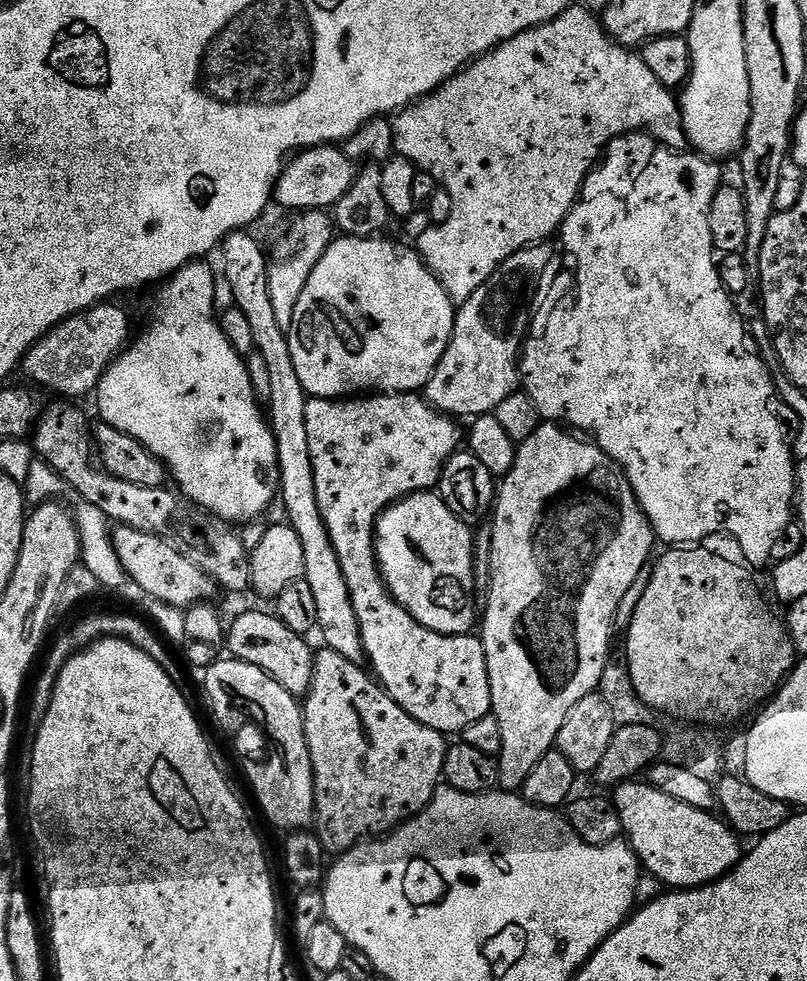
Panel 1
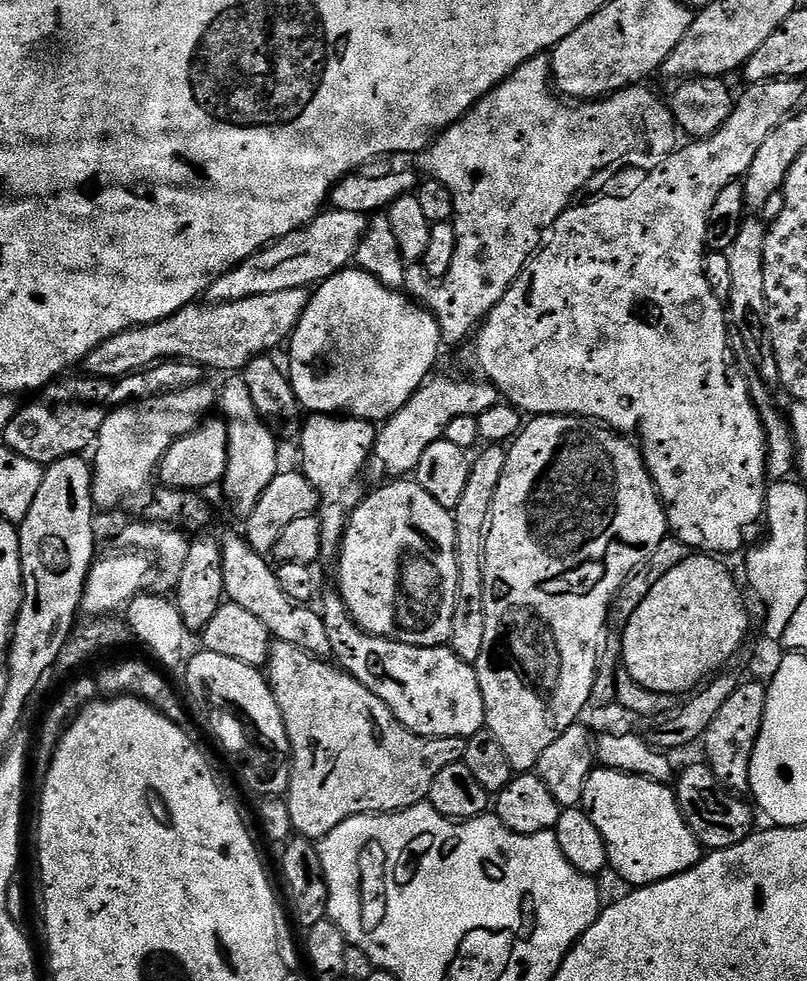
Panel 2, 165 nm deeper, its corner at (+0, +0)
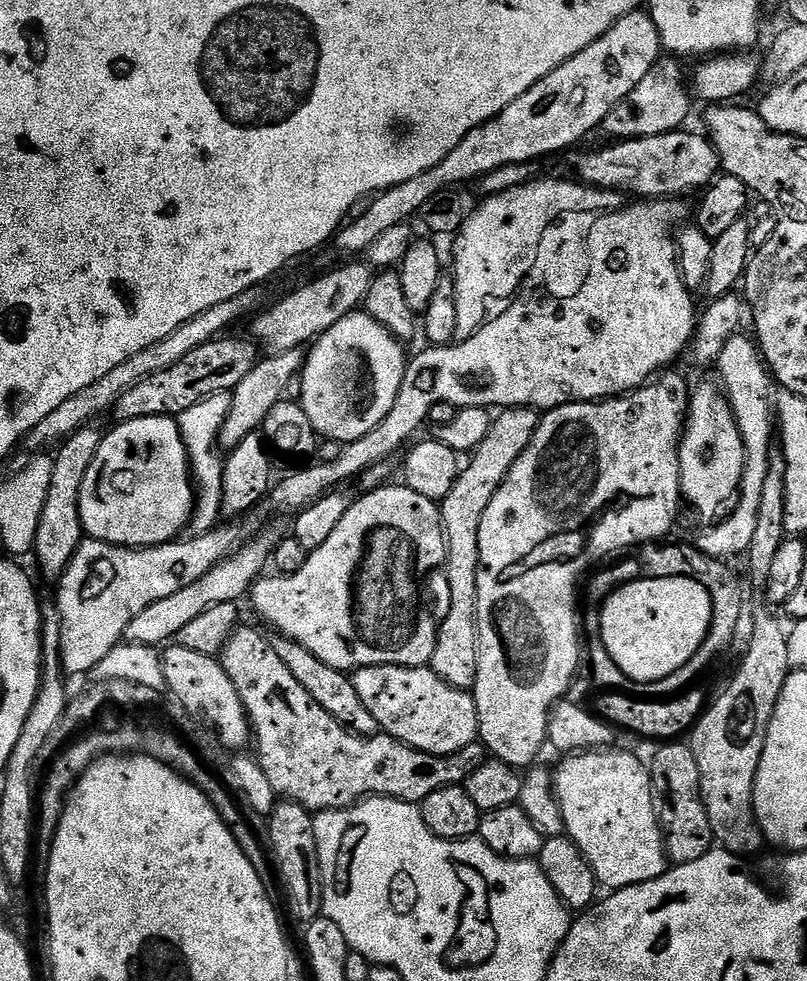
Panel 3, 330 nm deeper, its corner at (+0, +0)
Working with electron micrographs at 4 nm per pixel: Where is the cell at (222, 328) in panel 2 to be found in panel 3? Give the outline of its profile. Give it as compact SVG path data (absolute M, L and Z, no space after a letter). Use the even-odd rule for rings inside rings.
M344 262L341 268L304 284L293 290L289 296L278 301L273 308L268 308L252 324L251 339L265 353L285 352L311 345L330 326L342 322L351 312L363 305L366 294L372 285L373 269L367 263Z

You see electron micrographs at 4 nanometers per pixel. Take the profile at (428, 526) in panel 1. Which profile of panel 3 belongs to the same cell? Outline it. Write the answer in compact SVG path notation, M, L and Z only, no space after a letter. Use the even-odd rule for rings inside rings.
M403 483L390 484L365 491L361 500L353 499L346 518L334 526L322 546L308 554L302 570L289 576L265 574L252 585L252 608L262 619L273 624L279 635L298 641L314 658L322 658L326 666L334 666L339 672L351 674L358 668L379 664L422 668L432 662L438 620L420 605L422 584L412 577L412 568L420 560L420 568L432 573L444 563L448 543L444 541L440 509L437 501L414 494Z

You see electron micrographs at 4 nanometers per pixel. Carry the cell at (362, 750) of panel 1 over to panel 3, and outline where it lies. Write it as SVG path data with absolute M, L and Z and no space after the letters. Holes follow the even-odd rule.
M237 626L218 659L248 711L254 748L256 744L254 755L262 770L266 770L270 786L274 786L277 797L300 804L313 814L351 808L370 796L389 796L391 800L419 805L434 790L451 784L463 785L486 759L486 749L479 742L462 746L462 750L449 756L435 756L414 750L392 736L357 736L330 718L302 690L294 674L286 670L282 658L274 654L272 640L256 628Z

